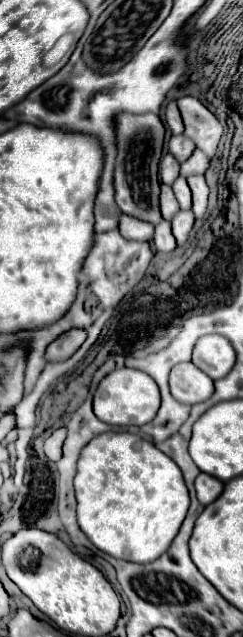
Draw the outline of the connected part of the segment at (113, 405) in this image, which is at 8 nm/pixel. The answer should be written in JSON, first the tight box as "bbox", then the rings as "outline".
{"bbox":[94,367,160,425],"outline":[[[122,367],[122,369],[108,373],[100,381],[94,393],[94,413],[98,419],[110,425],[144,425],[154,419],[158,407],[160,407],[158,385],[148,373],[140,369]]]}

